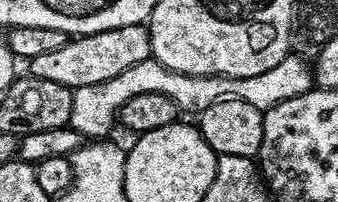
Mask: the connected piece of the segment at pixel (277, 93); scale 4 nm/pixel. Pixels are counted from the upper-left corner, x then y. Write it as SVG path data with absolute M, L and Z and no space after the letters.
M288 55L280 63L276 63L276 67L268 67L268 71L260 71L260 75L251 77L197 77L172 71L153 59L136 63L136 67L128 67L128 70L115 79L75 89L69 128L76 130L86 139L102 137L114 127L120 106L133 96L149 91L160 91L160 95L168 95L182 111L186 109L201 111L222 97L244 99L244 103L252 103L252 107L265 111L276 107L276 103L284 103L284 99L296 99L296 95L304 95L312 87L310 73L306 70L305 63L301 61L303 58L294 56Z

